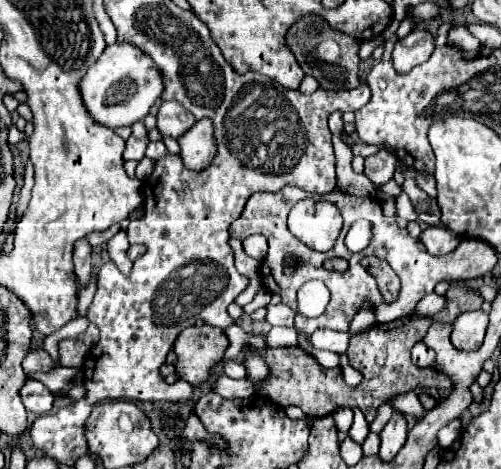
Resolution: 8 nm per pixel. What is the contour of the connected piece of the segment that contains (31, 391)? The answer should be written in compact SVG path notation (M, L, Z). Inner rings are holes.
M27 380L19 394L21 394L25 408L37 416L49 412L53 406L53 394L49 392L49 388L45 384L41 384L37 380Z

